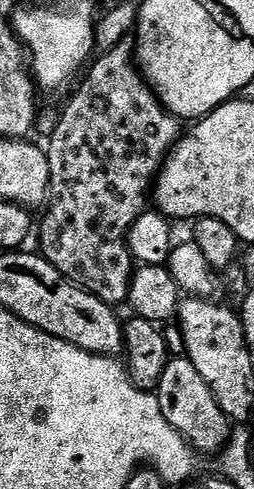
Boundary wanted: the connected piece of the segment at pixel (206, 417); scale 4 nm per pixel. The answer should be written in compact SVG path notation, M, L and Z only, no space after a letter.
M189 358L182 359L168 359L165 374L161 376L157 389L161 414L165 414L165 422L169 422L177 434L184 436L196 453L203 455L204 452L205 455L214 457L226 448L233 425L221 410L213 390L209 390L205 378L201 378L195 363Z

